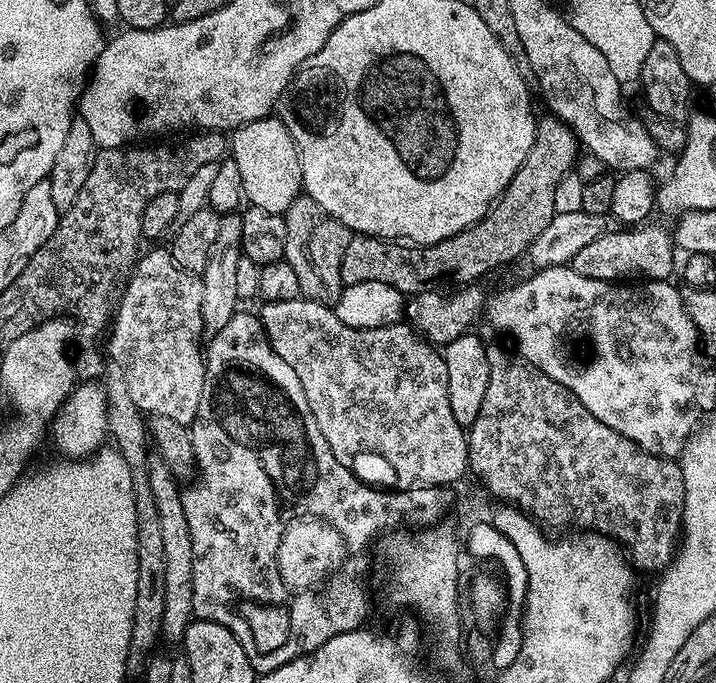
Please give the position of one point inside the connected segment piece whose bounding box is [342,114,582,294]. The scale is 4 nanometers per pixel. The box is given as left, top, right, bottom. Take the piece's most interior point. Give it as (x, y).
(525, 208)

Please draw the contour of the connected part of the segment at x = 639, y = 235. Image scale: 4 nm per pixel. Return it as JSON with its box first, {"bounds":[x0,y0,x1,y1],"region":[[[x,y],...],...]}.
{"bounds":[570,223,673,282],"region":[[[652,223],[608,232],[602,237],[595,238],[594,242],[583,247],[578,254],[574,254],[570,267],[586,278],[609,282],[628,282],[631,281],[631,276],[644,276],[645,281],[668,280],[672,272],[673,237],[668,228],[659,228]]]}

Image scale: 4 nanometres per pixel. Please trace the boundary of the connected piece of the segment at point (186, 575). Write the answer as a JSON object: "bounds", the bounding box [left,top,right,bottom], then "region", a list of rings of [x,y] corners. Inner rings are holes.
{"bounds":[148,458,194,641],"region":[[[152,458],[148,461],[150,490],[154,494],[154,503],[158,506],[158,522],[162,529],[162,550],[166,553],[166,603],[162,605],[162,626],[159,635],[168,640],[183,641],[184,631],[194,619],[194,542],[190,538],[190,526],[186,523],[186,510],[182,510],[181,485],[169,470],[163,459]]]}

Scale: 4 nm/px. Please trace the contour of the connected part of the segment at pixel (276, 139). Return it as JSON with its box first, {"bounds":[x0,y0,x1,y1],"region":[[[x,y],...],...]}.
{"bounds":[230,115,302,214],"region":[[[275,115],[263,116],[249,124],[235,129],[230,136],[230,156],[238,164],[242,176],[243,199],[253,208],[270,210],[270,214],[283,214],[302,192],[302,166],[300,155],[296,149],[294,138],[290,138],[290,130]]]}

